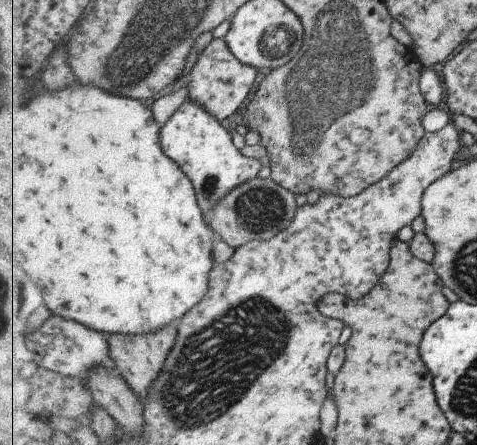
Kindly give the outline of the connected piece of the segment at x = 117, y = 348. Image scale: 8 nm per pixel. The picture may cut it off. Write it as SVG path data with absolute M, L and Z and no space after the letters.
M168 325L166 331L162 329L160 333L154 335L144 335L144 337L130 337L130 335L107 335L110 341L110 357L113 359L115 367L118 369L120 375L131 385L132 389L136 391L141 397L148 397L150 387L155 385L162 369L165 368L166 359L170 355L170 351L177 343L178 339L178 325Z

